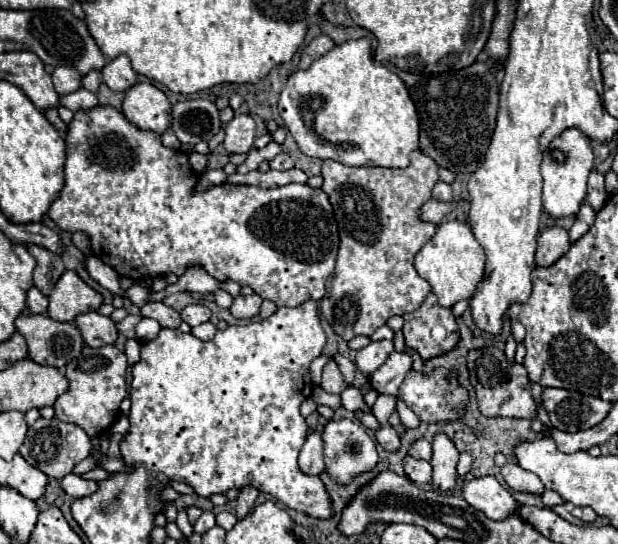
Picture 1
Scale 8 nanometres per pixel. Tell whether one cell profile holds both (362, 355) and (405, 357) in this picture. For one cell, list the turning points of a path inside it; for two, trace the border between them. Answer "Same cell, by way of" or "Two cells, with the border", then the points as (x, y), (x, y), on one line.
Two cells, with the border (369, 381), (371, 379), (371, 376), (375, 373), (375, 370), (378, 370), (387, 361), (387, 358), (389, 358), (389, 356), (394, 351)

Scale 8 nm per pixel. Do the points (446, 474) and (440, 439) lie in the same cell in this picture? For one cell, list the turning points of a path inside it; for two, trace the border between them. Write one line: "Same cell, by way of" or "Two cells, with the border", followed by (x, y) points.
Same cell, by way of (447, 470)

